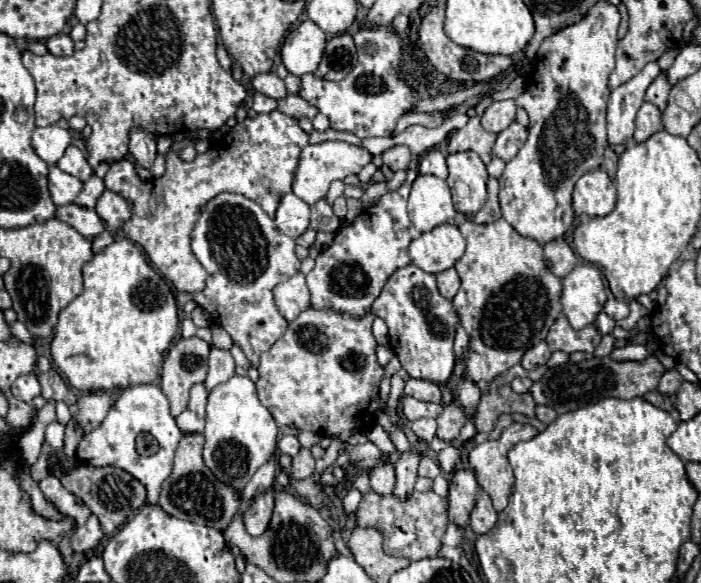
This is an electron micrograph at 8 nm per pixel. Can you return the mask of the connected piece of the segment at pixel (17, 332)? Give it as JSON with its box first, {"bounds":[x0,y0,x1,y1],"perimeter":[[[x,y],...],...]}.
{"bounds":[10,320,35,345],"perimeter":[[[16,320],[15,322],[10,324],[11,333],[13,336],[16,336],[20,341],[33,345],[35,343],[35,339],[28,332],[28,329],[22,322]]]}

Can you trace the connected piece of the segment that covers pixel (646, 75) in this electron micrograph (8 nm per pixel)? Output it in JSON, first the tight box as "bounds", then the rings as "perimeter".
{"bounds":[608,62,660,144],"perimeter":[[[648,62],[640,74],[612,90],[608,100],[608,142],[626,144],[634,134],[634,118],[644,102],[646,88],[660,74],[656,62]]]}

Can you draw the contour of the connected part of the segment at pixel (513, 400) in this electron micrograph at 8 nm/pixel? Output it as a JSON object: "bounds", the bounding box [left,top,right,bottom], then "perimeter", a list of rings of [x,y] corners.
{"bounds":[476,386,536,432],"perimeter":[[[510,386],[490,388],[486,394],[482,394],[482,400],[478,404],[476,414],[476,430],[478,432],[490,432],[498,420],[500,414],[526,414],[534,418],[536,402],[530,394],[516,394],[510,390]]]}

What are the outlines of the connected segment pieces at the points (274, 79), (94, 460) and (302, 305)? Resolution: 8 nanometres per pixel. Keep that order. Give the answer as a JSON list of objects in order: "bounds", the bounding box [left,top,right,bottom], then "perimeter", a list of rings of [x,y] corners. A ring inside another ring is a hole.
[{"bounds":[252,72,288,100],"perimeter":[[[266,72],[266,74],[258,74],[254,80],[252,80],[252,86],[256,92],[264,94],[264,96],[270,96],[274,100],[282,100],[288,92],[286,92],[286,86],[284,82],[274,74],[274,72]]]},{"bounds":[76,384,182,504],"perimeter":[[[154,384],[128,386],[120,390],[116,402],[108,410],[100,428],[88,432],[84,440],[78,444],[76,456],[80,462],[90,466],[116,466],[130,472],[136,480],[140,480],[148,490],[148,504],[156,504],[160,496],[160,488],[166,476],[172,472],[172,460],[182,432],[176,426],[174,416],[168,408],[168,398]],[[152,434],[158,442],[158,452],[152,456],[140,456],[136,450],[136,436]]]},{"bounds":[274,272,310,322],"perimeter":[[[302,272],[290,276],[286,282],[280,282],[274,288],[274,304],[288,322],[292,322],[300,312],[310,306],[310,292]]]}]

